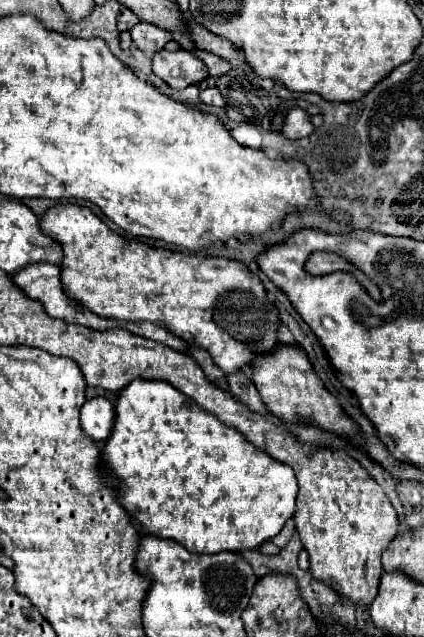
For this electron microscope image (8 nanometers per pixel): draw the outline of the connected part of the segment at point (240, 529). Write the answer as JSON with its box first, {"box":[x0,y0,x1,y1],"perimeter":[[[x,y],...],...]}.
{"box":[99,378,299,554],"perimeter":[[[143,378],[133,380],[119,394],[119,400],[115,404],[113,430],[111,430],[111,436],[107,438],[107,442],[101,448],[101,466],[99,468],[101,468],[101,474],[105,478],[111,478],[115,494],[117,494],[117,502],[127,510],[127,514],[131,518],[137,520],[137,524],[141,528],[145,528],[147,534],[155,534],[159,538],[171,538],[171,540],[179,542],[181,546],[185,546],[187,550],[191,550],[195,554],[217,554],[217,552],[223,552],[223,550],[243,552],[243,550],[257,548],[263,542],[271,540],[275,534],[281,532],[285,522],[293,516],[295,498],[297,498],[297,490],[299,490],[295,474],[287,464],[281,464],[281,462],[273,460],[269,454],[265,454],[263,450],[255,448],[243,434],[239,434],[235,428],[229,428],[223,422],[219,422],[213,414],[199,408],[191,398],[187,398],[183,392],[175,390],[171,384],[161,382],[161,380],[143,380]]]}

